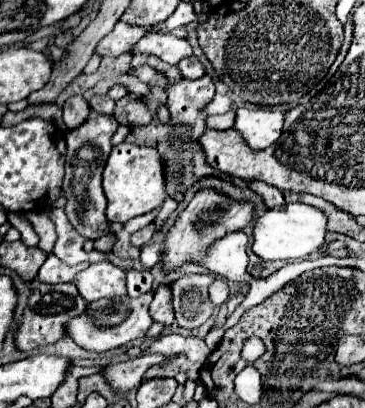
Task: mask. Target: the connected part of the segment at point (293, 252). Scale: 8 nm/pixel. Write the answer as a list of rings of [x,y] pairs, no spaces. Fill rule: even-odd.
[[[285,204],[277,208],[269,208],[255,222],[253,230],[253,252],[263,260],[305,260],[309,254],[317,254],[327,236],[327,216],[309,204]]]

